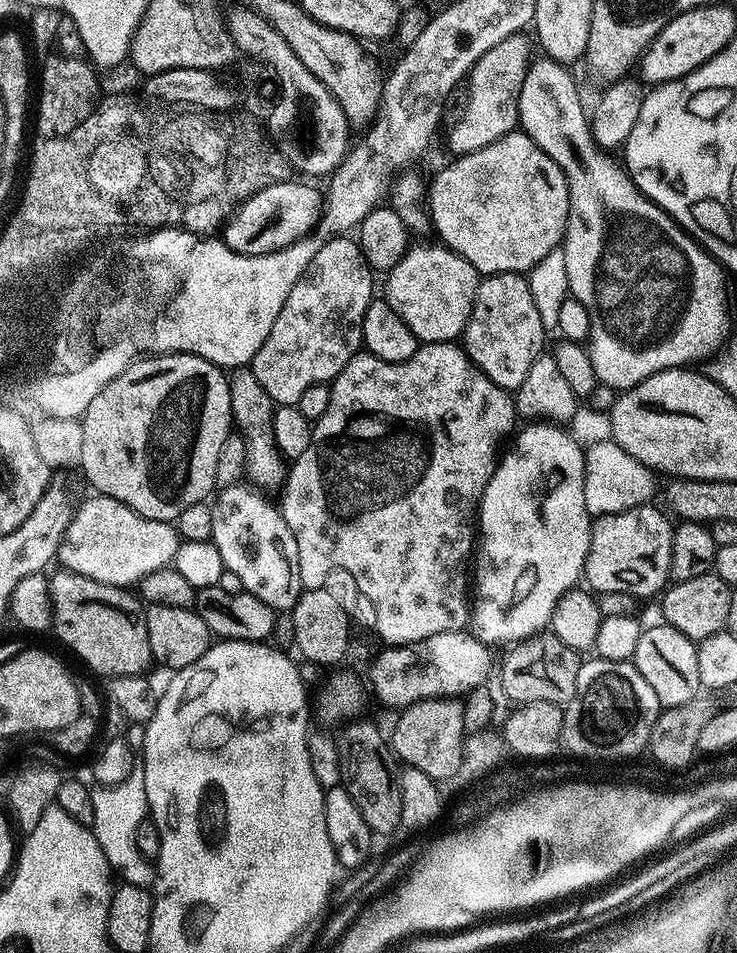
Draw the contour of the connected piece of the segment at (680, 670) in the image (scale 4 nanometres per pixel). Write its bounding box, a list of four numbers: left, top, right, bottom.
[632,622,701,708]

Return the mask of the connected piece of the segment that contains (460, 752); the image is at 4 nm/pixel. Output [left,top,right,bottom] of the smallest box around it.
[390,699,466,782]

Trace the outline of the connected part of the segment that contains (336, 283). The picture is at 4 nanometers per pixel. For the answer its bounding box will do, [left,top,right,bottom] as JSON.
[250,235,374,406]

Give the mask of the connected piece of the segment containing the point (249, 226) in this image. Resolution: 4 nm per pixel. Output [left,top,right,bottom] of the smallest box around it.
[223,182,321,256]

